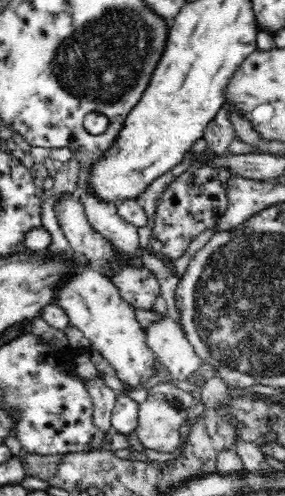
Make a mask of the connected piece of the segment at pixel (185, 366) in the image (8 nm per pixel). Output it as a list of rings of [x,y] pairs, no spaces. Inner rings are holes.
[[[164,314],[160,322],[147,328],[147,347],[156,355],[156,359],[167,367],[175,380],[191,381],[191,375],[198,373],[204,362],[195,348],[175,322]]]

